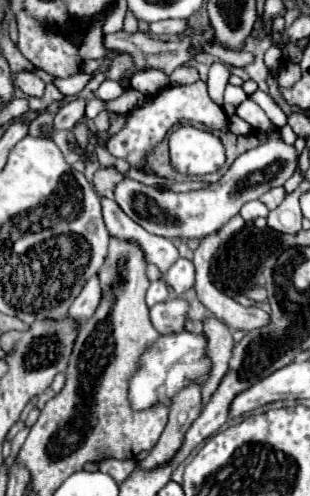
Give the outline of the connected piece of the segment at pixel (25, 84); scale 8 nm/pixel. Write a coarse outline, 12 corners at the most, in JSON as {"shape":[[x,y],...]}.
{"shape":[[28,70],[16,74],[26,96],[42,96],[44,82]]}

